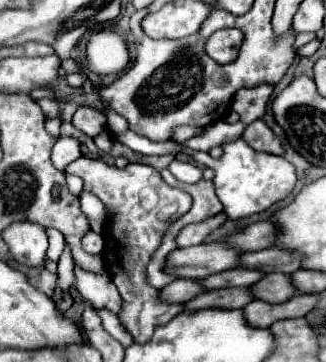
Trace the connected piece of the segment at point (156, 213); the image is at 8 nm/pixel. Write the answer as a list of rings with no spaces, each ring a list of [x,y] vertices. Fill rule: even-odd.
[[[77,158],[67,166],[67,172],[79,176],[83,180],[83,190],[95,194],[105,208],[111,212],[107,228],[105,228],[105,258],[107,272],[121,294],[121,324],[131,332],[137,344],[143,344],[151,338],[155,326],[169,322],[173,316],[185,310],[185,304],[167,304],[159,298],[159,290],[147,282],[147,264],[151,256],[161,246],[161,240],[169,226],[179,220],[191,208],[191,196],[179,188],[171,188],[163,182],[161,174],[145,164],[127,164],[125,168],[115,168],[103,162],[101,158]],[[109,226],[111,236],[115,240],[117,256],[109,256]]]

